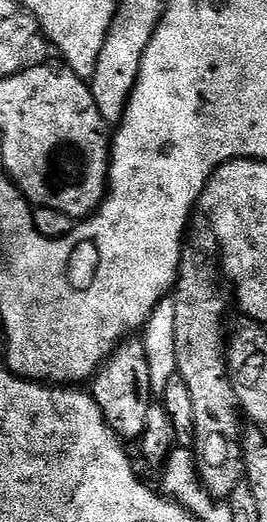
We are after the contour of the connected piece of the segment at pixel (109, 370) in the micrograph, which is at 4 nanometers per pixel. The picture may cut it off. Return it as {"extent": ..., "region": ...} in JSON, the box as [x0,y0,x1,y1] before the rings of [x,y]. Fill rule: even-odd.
{"extent":[89,336,153,440],"region":[[[128,336],[116,346],[90,379],[89,393],[118,438],[137,440],[141,432],[145,432],[145,416],[153,401],[153,391],[149,380],[149,356],[145,356],[142,337]]]}

